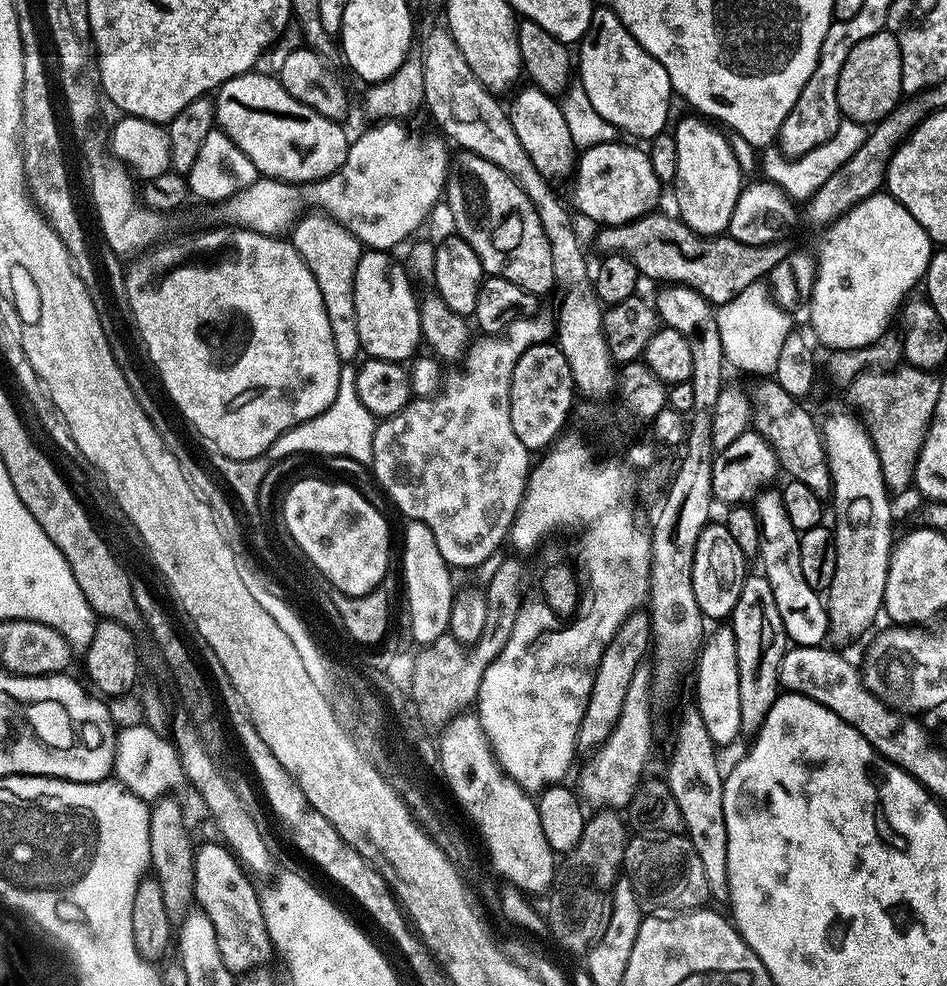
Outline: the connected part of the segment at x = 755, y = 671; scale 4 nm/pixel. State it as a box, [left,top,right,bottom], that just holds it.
[730,574,790,738]

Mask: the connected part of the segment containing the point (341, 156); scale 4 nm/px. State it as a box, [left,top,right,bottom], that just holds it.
[214,70,350,184]

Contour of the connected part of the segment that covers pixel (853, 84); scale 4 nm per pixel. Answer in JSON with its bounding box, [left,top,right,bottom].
[838,31,904,126]

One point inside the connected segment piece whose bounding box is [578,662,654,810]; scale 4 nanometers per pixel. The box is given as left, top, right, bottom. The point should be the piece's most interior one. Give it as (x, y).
(610, 777)

